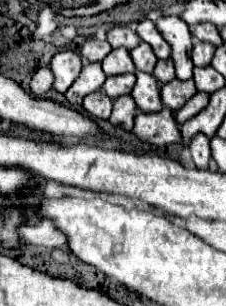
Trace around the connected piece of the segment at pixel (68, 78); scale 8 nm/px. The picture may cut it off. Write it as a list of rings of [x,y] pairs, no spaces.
[[[62,50],[52,58],[50,70],[54,74],[54,86],[52,88],[56,92],[64,94],[68,90],[68,86],[72,86],[72,82],[78,78],[78,74],[82,70],[82,58],[74,50]]]

